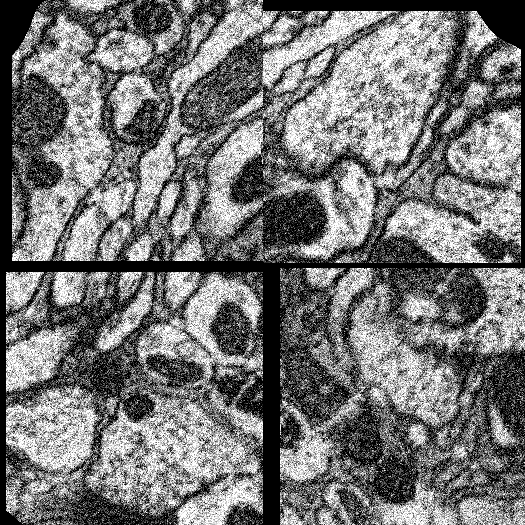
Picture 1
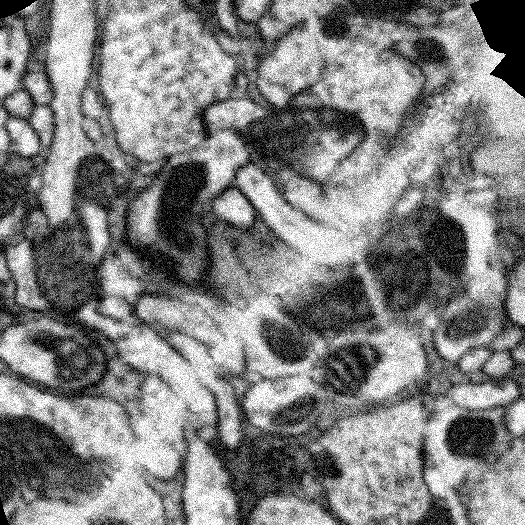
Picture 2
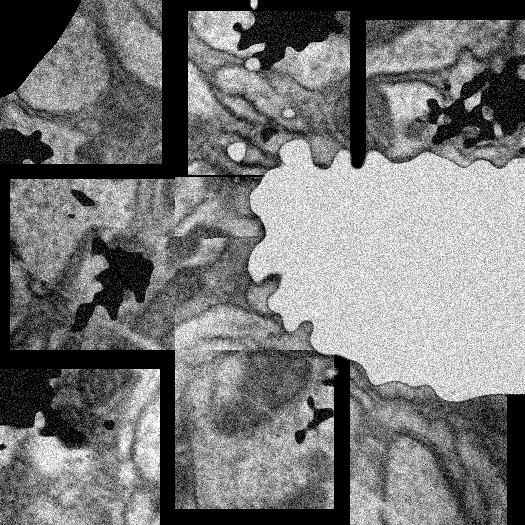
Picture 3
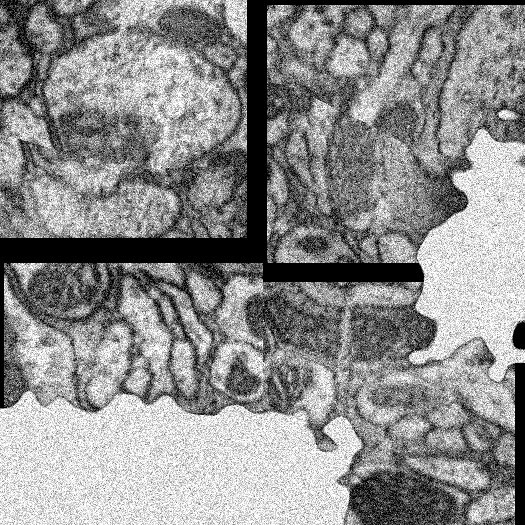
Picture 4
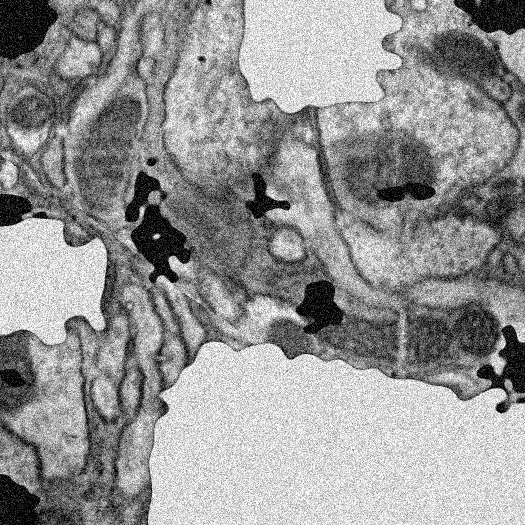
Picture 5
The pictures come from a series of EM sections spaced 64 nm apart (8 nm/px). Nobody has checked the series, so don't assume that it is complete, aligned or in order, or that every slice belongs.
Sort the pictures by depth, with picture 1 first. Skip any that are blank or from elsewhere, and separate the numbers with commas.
1, 2, 3, 4, 5

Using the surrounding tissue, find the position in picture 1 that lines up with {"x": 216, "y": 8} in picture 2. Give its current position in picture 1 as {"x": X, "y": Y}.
{"x": 446, "y": 113}

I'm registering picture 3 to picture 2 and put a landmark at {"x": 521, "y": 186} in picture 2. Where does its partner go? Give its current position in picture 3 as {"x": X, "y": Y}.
{"x": 35, "y": 514}

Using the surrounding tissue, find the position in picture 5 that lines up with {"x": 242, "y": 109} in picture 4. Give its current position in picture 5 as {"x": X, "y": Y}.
{"x": 521, "y": 139}

